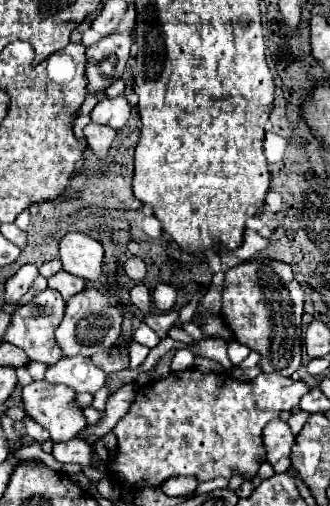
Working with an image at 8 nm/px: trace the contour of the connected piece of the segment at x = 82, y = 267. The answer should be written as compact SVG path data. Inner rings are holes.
M68 232L60 242L60 260L68 274L84 280L94 282L104 272L104 248L88 234Z

